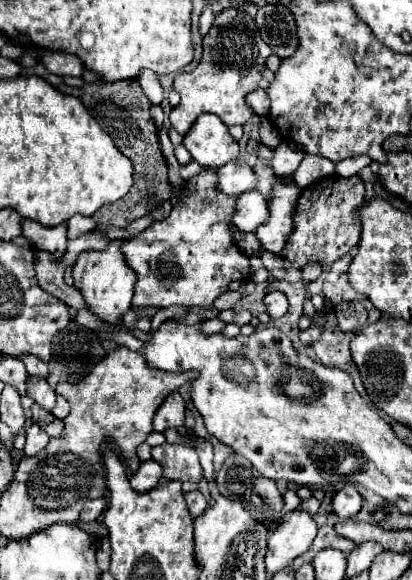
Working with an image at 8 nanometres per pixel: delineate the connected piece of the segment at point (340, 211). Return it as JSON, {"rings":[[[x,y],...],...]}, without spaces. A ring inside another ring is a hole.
{"rings":[[[331,175],[329,179],[321,179],[321,183],[313,183],[313,187],[305,187],[297,201],[293,233],[277,255],[287,259],[297,269],[303,269],[307,263],[321,263],[327,269],[337,259],[349,255],[349,251],[359,243],[361,225],[357,223],[355,209],[361,207],[363,201],[365,187],[359,175],[349,179]]]}

